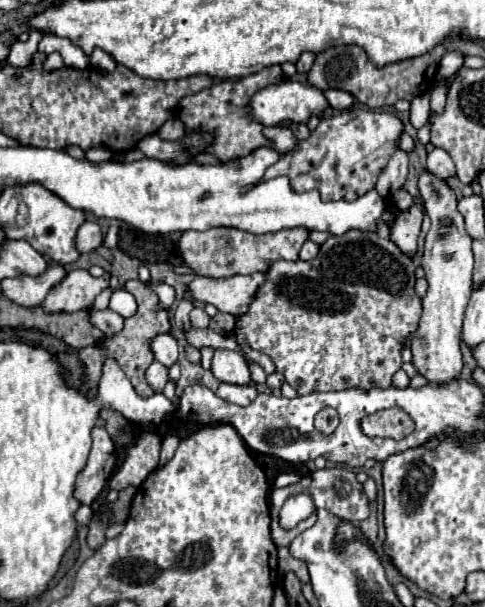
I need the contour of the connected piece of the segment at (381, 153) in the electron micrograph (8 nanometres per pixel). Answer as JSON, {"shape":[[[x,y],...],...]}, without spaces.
{"shape":[[[354,107],[338,115],[324,115],[308,139],[296,141],[294,149],[286,151],[272,167],[266,169],[262,181],[286,175],[294,191],[316,189],[328,201],[354,201],[376,187],[380,173],[398,147],[404,123],[394,113],[366,111]]]}

